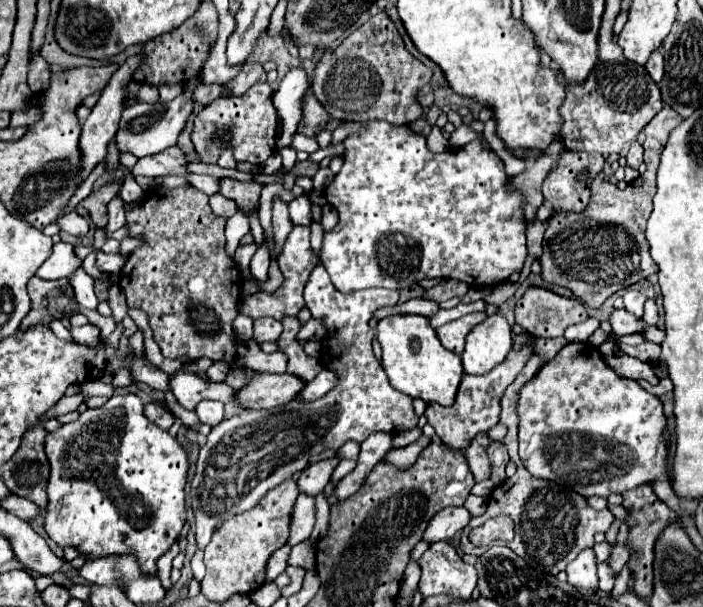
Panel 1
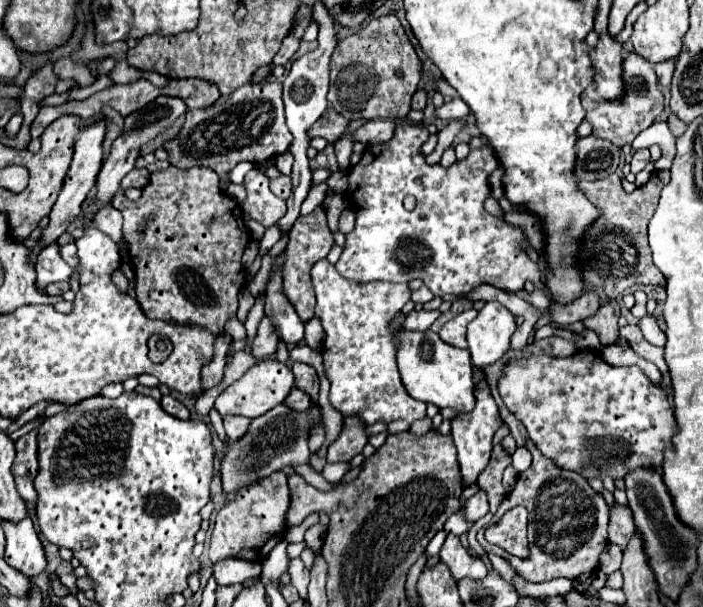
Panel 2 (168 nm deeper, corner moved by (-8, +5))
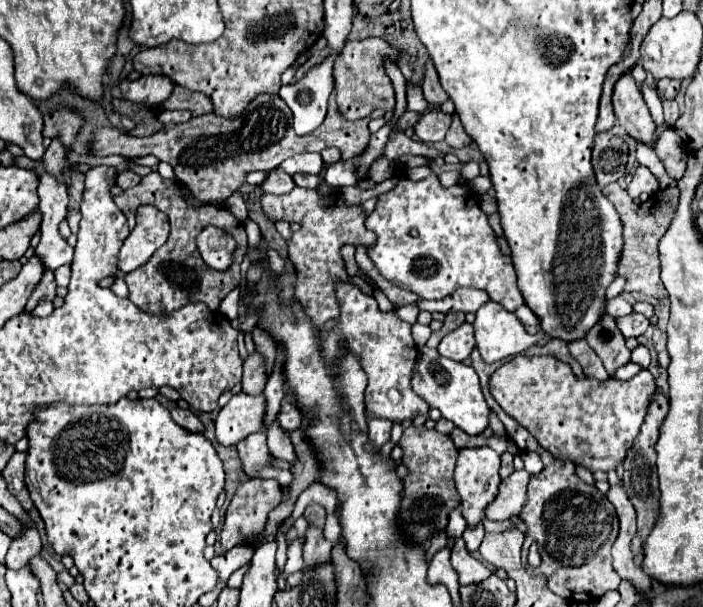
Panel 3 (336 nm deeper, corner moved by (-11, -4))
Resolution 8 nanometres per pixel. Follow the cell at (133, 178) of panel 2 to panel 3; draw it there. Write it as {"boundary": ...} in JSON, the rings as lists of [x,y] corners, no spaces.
{"boundary":[[[129,169],[121,171],[121,173],[119,173],[119,177],[117,177],[117,185],[119,185],[121,189],[129,189],[129,187],[135,187],[139,181],[141,181],[141,177],[139,177],[137,173],[129,171]]]}

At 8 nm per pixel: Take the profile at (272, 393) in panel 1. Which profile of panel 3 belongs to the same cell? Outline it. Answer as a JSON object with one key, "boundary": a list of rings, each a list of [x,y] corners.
{"boundary":[[[237,393],[231,401],[219,411],[215,419],[217,441],[221,445],[235,445],[245,439],[249,433],[257,433],[263,429],[265,419],[265,399],[261,395]]]}

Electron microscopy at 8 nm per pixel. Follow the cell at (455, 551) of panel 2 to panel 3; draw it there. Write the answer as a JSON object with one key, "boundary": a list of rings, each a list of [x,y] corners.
{"boundary":[[[457,539],[451,549],[451,565],[457,571],[461,585],[481,583],[483,579],[487,579],[491,575],[491,571],[465,549],[463,539]]]}

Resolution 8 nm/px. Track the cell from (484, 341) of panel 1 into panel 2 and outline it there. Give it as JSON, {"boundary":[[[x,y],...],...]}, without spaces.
{"boundary":[[[486,302],[478,316],[468,324],[468,350],[472,362],[484,368],[510,348],[510,338],[516,330],[514,316],[500,302]]]}

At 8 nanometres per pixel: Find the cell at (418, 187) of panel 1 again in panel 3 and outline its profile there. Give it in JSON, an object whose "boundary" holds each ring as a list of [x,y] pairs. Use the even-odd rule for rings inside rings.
{"boundary":[[[401,173],[399,179],[397,179],[397,185],[395,185],[391,191],[387,191],[387,193],[383,193],[383,195],[377,197],[375,211],[367,217],[367,229],[377,235],[377,241],[375,241],[371,247],[367,247],[367,255],[369,255],[369,259],[373,261],[375,269],[377,269],[387,281],[391,281],[393,285],[399,285],[399,287],[403,287],[403,289],[411,289],[411,291],[415,291],[421,299],[443,299],[443,297],[451,295],[453,291],[457,291],[459,287],[473,287],[473,289],[485,289],[485,291],[489,293],[489,297],[491,297],[493,301],[501,303],[507,311],[515,311],[517,307],[521,307],[521,305],[525,303],[523,293],[519,291],[519,285],[517,285],[517,275],[515,275],[513,261],[511,261],[511,257],[507,257],[507,255],[501,253],[499,243],[497,243],[497,235],[495,235],[493,229],[489,227],[487,215],[481,211],[479,203],[475,201],[475,193],[473,193],[471,185],[467,185],[467,183],[465,183],[465,187],[461,187],[459,183],[453,185],[453,187],[443,187],[437,177],[427,177],[427,179],[423,179],[423,181],[411,181],[411,179],[407,179],[407,177]],[[411,229],[417,229],[417,237],[411,235]]]}

